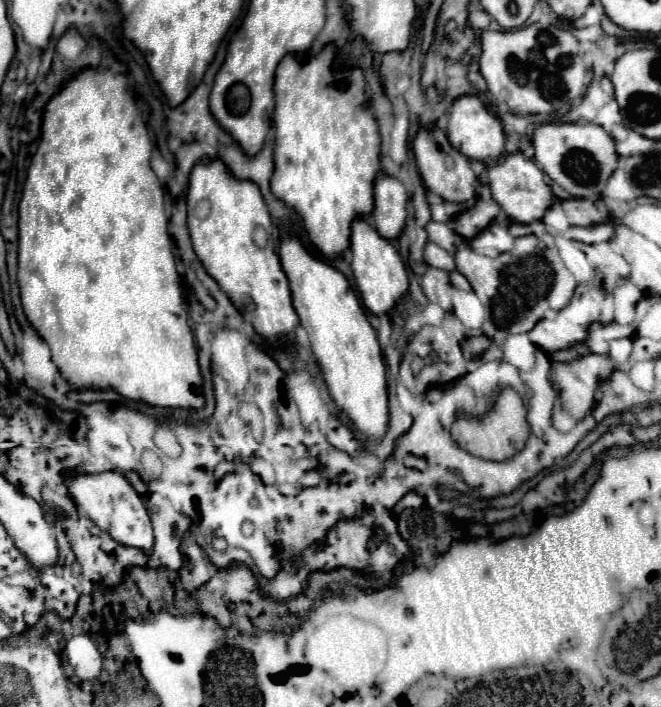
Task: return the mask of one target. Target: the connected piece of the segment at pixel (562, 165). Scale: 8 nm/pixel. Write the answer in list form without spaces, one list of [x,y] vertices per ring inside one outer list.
[[[540,123],[534,127],[532,145],[540,169],[572,197],[600,197],[608,177],[618,167],[614,139],[594,123]]]

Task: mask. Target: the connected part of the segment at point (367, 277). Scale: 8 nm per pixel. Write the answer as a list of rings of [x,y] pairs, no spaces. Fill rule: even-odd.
[[[358,217],[352,223],[350,251],[352,251],[352,271],[354,271],[354,279],[356,279],[356,285],[358,285],[360,295],[362,295],[362,303],[374,315],[388,313],[394,307],[394,303],[408,289],[406,267],[404,267],[402,257],[398,255],[394,241],[384,239],[370,223],[366,223],[362,217]]]

